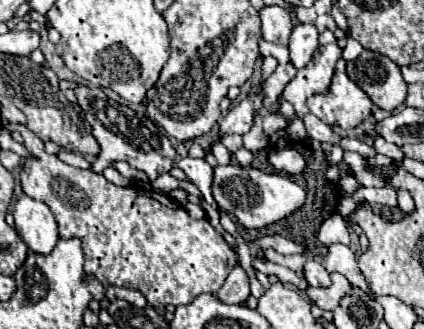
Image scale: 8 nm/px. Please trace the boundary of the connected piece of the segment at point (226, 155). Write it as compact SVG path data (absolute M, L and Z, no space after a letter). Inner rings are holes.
M216 141L216 143L212 145L212 155L218 159L220 165L228 165L228 163L230 163L230 151L228 151L220 141Z

